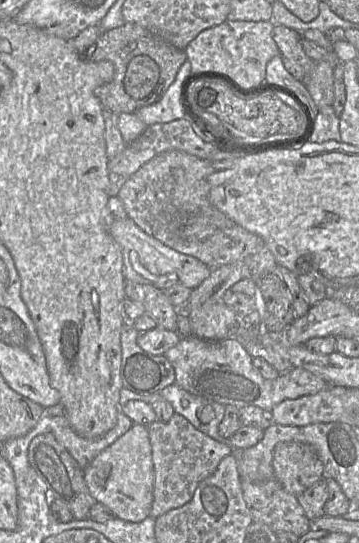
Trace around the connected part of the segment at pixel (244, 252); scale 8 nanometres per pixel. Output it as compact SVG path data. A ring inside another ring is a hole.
M179 150L166 151L153 157L131 175L119 191L118 198L128 217L139 228L168 247L193 256L210 268L243 262L250 271L250 279L259 279L275 270L275 258L261 237L238 225L210 202L208 177L214 171L208 160Z

